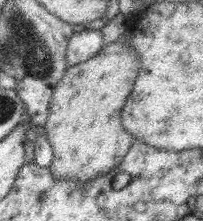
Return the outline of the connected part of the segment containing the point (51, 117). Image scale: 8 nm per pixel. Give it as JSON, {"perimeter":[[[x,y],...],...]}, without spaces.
{"perimeter":[[[124,32],[114,43],[96,51],[94,57],[68,66],[52,91],[47,121],[43,126],[52,145],[49,169],[52,177],[86,181],[116,167],[132,143],[132,137],[120,125],[124,99],[132,91],[138,71],[138,59],[126,43]]]}

